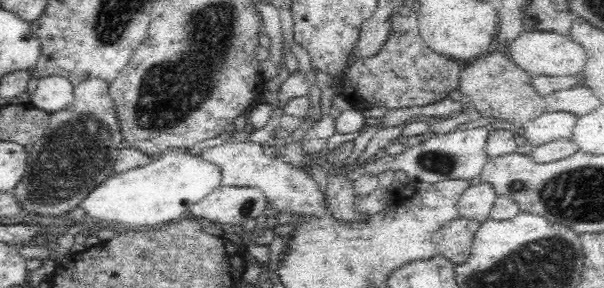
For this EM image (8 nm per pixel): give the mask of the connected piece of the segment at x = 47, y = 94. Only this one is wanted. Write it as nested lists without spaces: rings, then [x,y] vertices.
[[[54,75],[39,78],[30,103],[44,112],[62,110],[74,98],[74,86],[66,78]]]

